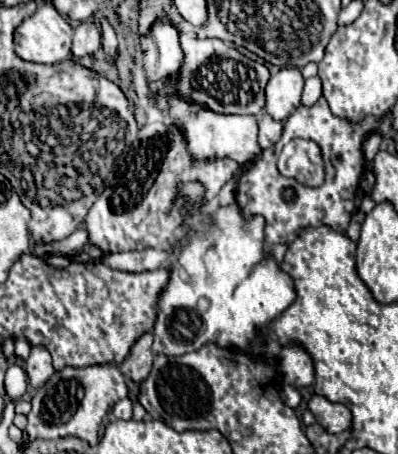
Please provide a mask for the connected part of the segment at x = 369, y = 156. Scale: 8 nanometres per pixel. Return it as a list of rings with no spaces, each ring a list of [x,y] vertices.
[[[377,131],[368,134],[363,143],[363,153],[367,161],[373,161],[376,153],[379,151],[382,142],[382,135]]]

